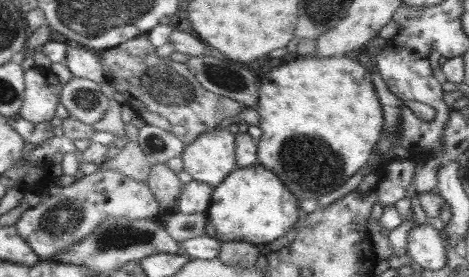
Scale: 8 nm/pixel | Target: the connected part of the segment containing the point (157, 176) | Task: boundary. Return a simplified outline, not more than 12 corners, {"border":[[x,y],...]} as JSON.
{"border":[[166,164],[150,168],[148,187],[165,212],[182,184]]}

